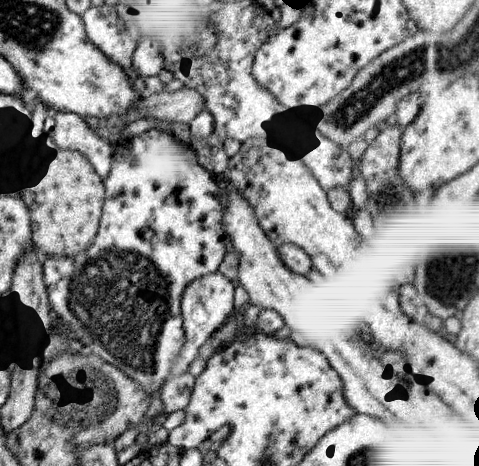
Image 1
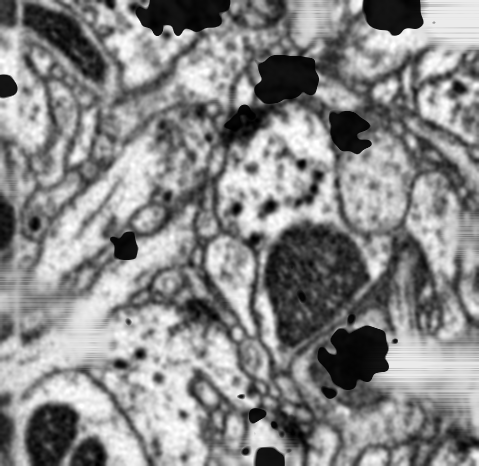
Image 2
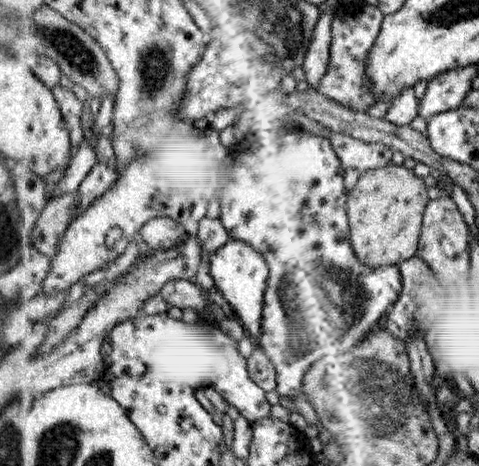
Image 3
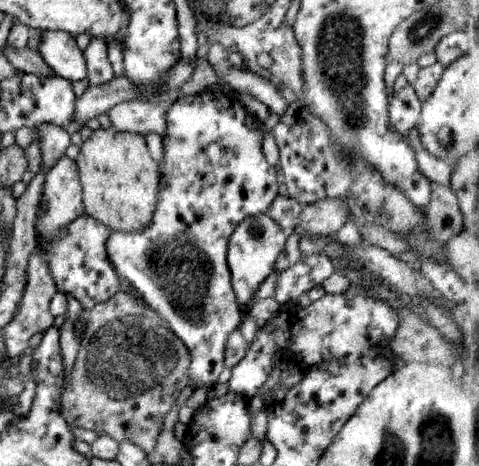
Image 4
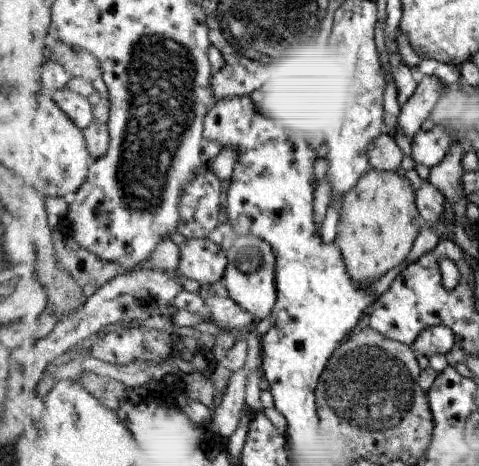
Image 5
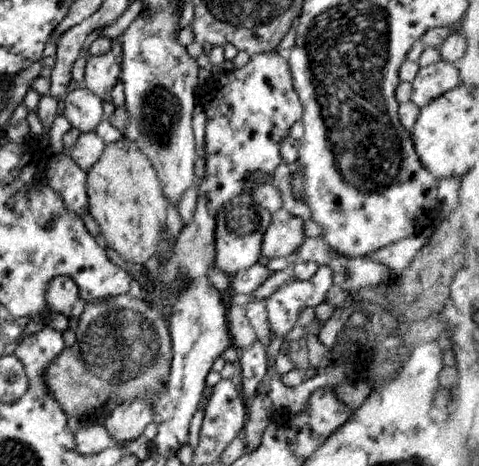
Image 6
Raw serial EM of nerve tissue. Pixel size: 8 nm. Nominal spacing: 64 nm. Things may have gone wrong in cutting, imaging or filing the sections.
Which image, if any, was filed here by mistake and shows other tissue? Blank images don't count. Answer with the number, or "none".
none

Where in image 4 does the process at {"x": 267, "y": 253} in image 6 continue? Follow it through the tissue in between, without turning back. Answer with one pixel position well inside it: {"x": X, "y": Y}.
{"x": 324, "y": 218}

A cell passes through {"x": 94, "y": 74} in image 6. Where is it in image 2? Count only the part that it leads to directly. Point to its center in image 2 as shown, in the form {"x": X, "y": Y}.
{"x": 444, "y": 58}

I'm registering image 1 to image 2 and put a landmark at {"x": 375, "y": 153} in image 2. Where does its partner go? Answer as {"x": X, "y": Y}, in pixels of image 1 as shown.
{"x": 68, "y": 181}

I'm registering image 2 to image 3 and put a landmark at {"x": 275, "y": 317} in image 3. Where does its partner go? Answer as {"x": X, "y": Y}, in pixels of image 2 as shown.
{"x": 266, "y": 307}

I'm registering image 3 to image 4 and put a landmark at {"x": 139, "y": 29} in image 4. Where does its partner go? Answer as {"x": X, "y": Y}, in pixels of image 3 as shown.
{"x": 363, "y": 69}

